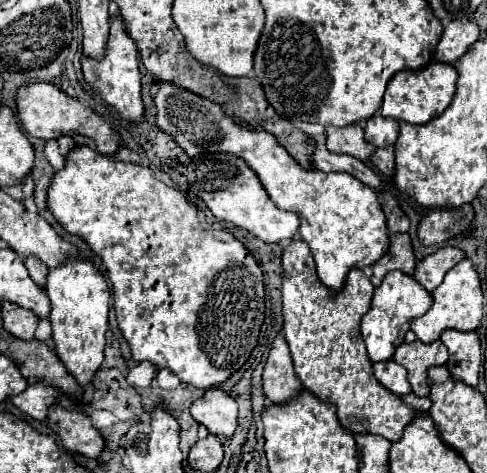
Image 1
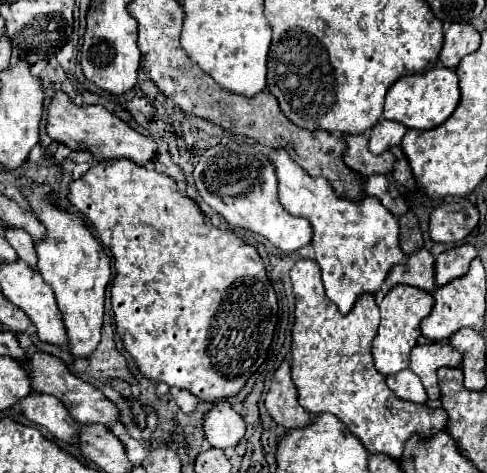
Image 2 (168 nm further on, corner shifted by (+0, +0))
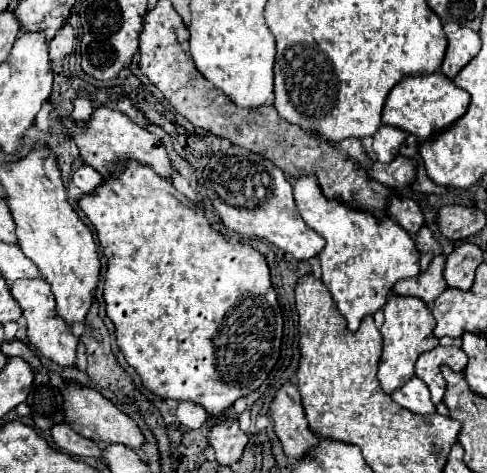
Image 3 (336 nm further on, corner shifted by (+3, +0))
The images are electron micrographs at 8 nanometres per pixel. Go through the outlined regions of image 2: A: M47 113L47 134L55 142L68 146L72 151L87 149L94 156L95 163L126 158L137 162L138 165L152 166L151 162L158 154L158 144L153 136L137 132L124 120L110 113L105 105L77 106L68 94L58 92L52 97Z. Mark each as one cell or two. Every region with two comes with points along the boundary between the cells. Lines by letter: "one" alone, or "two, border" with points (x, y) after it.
A: one

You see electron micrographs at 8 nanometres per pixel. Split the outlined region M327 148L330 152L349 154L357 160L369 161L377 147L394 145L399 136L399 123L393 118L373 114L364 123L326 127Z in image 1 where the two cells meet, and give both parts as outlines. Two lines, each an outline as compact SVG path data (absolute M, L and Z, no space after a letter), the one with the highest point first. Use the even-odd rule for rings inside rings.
M373 114L364 121L365 140L373 146L388 147L394 145L399 136L399 123L393 118Z
M362 123L343 127L327 125L325 137L327 137L328 150L338 154L349 154L357 160L368 162L377 146L365 140L363 127Z

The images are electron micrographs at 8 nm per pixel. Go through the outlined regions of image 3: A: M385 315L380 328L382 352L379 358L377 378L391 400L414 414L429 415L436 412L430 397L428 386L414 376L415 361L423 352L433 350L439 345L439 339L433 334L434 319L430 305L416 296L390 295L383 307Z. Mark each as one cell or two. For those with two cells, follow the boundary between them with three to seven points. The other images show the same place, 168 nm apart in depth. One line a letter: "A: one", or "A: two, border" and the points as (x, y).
A: two, border (413, 374), (406, 382), (397, 386), (389, 394)

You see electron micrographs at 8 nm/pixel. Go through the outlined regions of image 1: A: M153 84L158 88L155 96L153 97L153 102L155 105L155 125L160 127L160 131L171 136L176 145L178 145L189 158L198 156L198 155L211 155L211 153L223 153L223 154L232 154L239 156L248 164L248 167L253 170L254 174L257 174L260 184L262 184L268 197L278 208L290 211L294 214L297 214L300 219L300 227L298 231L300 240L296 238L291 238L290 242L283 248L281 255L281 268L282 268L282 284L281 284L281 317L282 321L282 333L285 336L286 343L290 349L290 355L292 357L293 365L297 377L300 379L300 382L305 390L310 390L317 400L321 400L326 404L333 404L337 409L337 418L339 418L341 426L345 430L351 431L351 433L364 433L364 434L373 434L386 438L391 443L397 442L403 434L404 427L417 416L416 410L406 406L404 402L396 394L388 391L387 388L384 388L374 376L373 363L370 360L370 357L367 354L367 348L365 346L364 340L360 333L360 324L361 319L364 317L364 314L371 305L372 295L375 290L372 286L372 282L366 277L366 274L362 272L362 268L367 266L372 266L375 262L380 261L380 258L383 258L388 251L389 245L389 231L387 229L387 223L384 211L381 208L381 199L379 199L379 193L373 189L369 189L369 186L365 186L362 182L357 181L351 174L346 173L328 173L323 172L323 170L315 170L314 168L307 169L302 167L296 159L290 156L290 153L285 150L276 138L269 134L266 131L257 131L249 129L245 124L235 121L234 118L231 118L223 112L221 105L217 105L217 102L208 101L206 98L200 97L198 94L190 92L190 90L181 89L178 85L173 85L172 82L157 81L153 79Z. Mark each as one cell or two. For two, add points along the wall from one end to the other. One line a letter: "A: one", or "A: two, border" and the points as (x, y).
A: two, border (302, 239), (313, 257), (317, 277), (327, 287), (340, 289), (352, 267), (361, 269)

